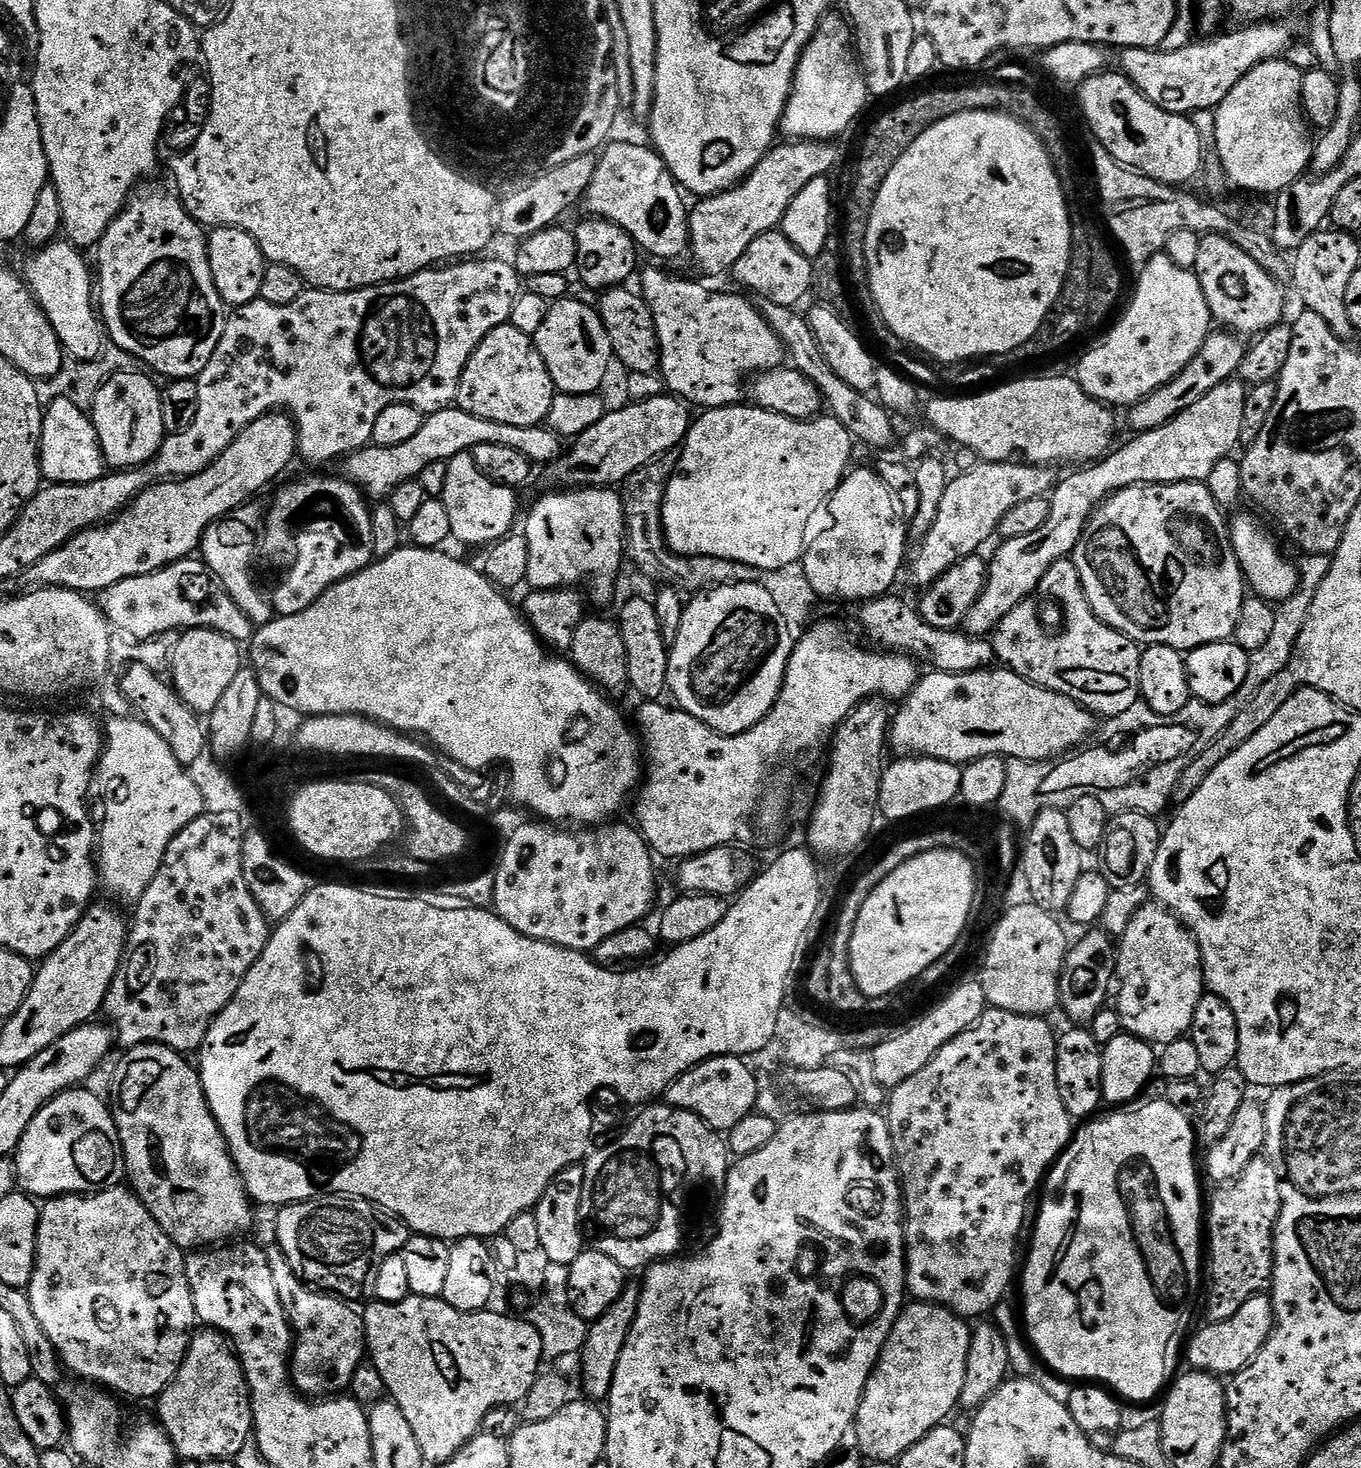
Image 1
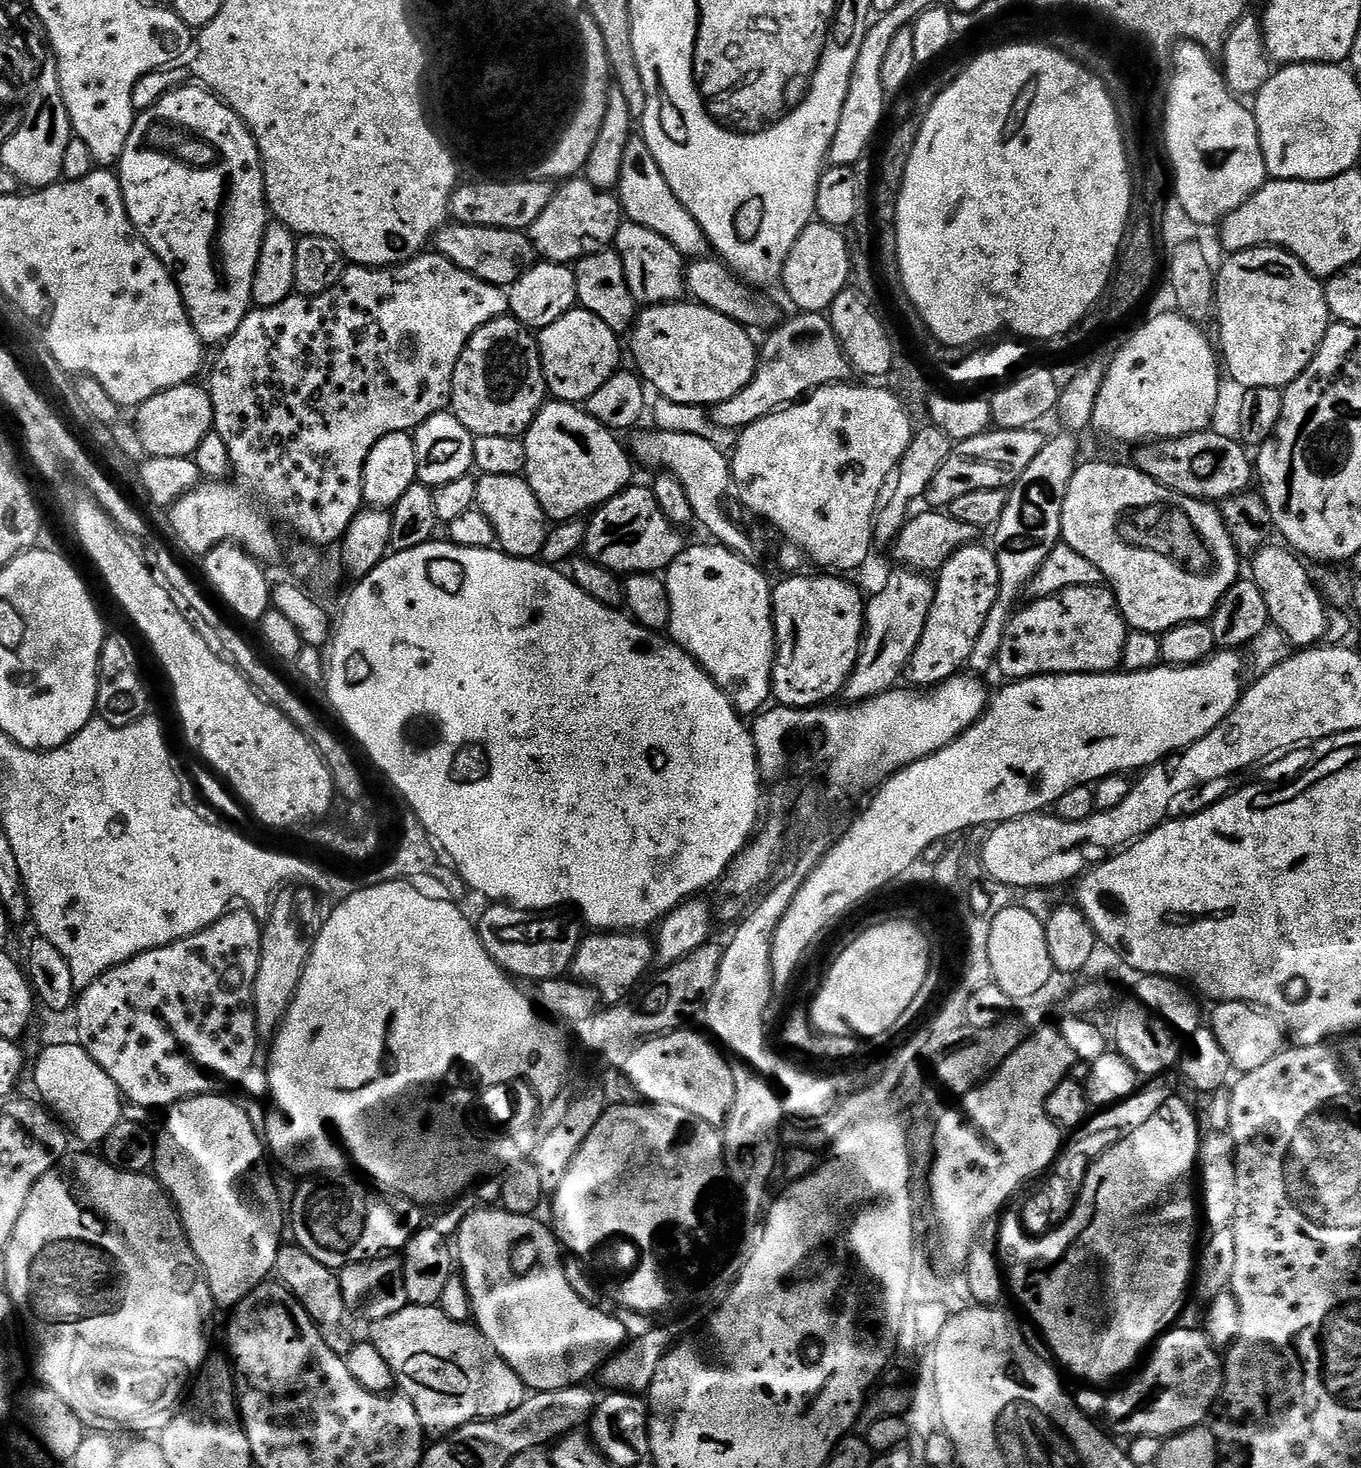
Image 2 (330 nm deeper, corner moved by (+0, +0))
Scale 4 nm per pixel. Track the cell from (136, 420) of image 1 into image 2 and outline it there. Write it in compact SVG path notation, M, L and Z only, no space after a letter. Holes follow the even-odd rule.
M193 382L174 386L170 390L158 393L135 409L134 425L149 457L195 457L198 442L202 442L202 438L206 438L206 434L213 431L212 399L208 397L207 387L200 385L199 388L198 385L199 383Z

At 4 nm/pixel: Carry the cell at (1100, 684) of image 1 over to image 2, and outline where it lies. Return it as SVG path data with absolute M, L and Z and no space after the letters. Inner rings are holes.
M1107 587L1067 588L1053 596L1032 600L1008 621L1000 652L998 668L1012 680L1027 680L1029 676L1050 676L1062 672L1110 672L1121 667L1120 659L1130 629L1124 622L1116 598Z

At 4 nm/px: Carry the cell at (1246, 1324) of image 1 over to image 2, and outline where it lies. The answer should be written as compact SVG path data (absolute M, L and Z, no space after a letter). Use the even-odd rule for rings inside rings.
M1173 1327L1155 1341L1148 1365L1140 1372L1140 1377L1129 1386L1125 1392L1116 1392L1106 1400L1106 1428L1113 1437L1128 1436L1157 1436L1167 1438L1182 1430L1199 1428L1209 1419L1210 1413L1216 1406L1216 1400L1224 1385L1224 1362L1216 1345L1209 1342L1199 1327Z

